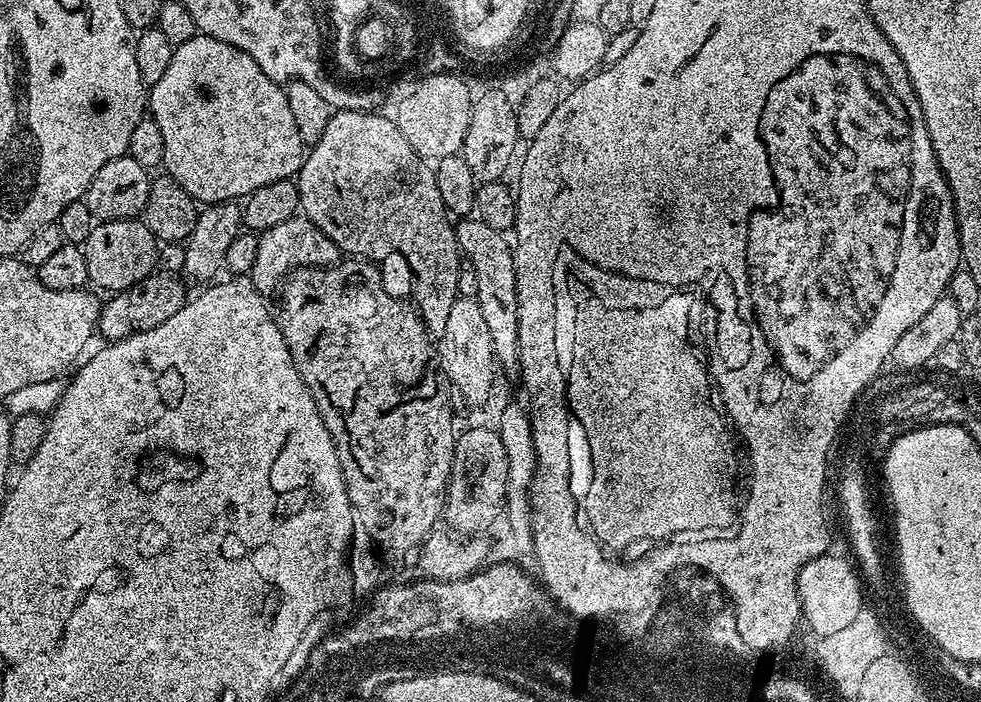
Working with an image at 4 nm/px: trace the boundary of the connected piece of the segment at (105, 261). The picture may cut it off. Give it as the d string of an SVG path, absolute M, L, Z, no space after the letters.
M139 219L130 220L106 220L97 223L92 229L90 238L82 245L84 249L84 257L86 258L86 270L88 271L89 281L97 289L105 288L105 293L120 292L124 288L129 288L138 283L142 278L153 275L156 268L156 255L158 249L158 241L154 233L149 230L146 225Z

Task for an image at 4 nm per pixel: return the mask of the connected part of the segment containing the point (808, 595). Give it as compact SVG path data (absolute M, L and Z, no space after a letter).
M825 554L806 562L800 568L796 585L803 623L808 623L817 632L817 637L837 633L844 628L844 624L852 621L852 616L856 616L856 608L860 605L858 574L855 564L847 555Z

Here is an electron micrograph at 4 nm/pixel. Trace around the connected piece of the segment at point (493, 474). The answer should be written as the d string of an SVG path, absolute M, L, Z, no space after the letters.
M495 427L468 428L456 437L454 446L454 462L452 473L448 479L448 495L444 498L443 519L448 520L447 527L457 534L480 534L483 528L488 528L496 519L501 519L508 498L508 479L510 465L506 463L506 446L502 446L502 438Z

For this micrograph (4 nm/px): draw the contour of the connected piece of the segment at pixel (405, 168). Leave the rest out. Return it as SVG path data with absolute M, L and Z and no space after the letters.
M376 110L370 112L333 111L330 122L327 124L326 130L322 133L322 138L318 138L318 142L307 149L304 164L300 167L298 173L300 208L302 209L303 215L307 219L312 220L314 226L318 226L318 230L322 230L322 234L326 234L326 238L330 238L336 243L341 253L347 254L349 257L376 258L372 256L378 255L379 252L397 252L408 263L408 268L412 271L413 278L416 279L416 289L412 292L413 297L411 296L411 299L414 301L414 307L423 318L424 325L429 334L434 338L439 338L445 329L450 306L460 296L458 278L460 277L462 253L460 247L456 244L456 230L453 221L450 219L450 213L445 208L441 195L438 194L438 185L435 182L433 165L425 160L423 156L419 156L414 150L414 146L410 146L410 142L406 142L406 138L402 138L402 130L398 130L395 119L391 115L379 116L378 113L379 111Z

